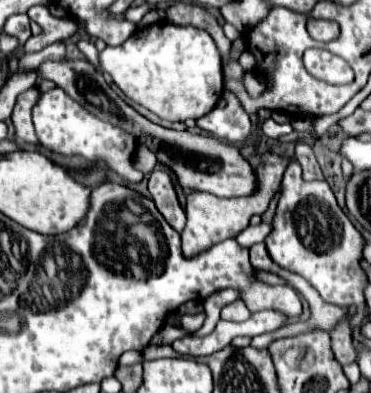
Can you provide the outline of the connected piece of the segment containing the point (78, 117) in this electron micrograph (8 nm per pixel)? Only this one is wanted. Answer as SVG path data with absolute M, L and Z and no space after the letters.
M62 88L38 92L38 100L32 108L32 122L38 136L38 144L42 148L62 156L82 156L88 162L102 162L110 172L118 174L120 178L132 184L142 182L144 174L134 166L136 138L112 126L110 122L104 122L98 116L90 114L82 104L72 100Z

